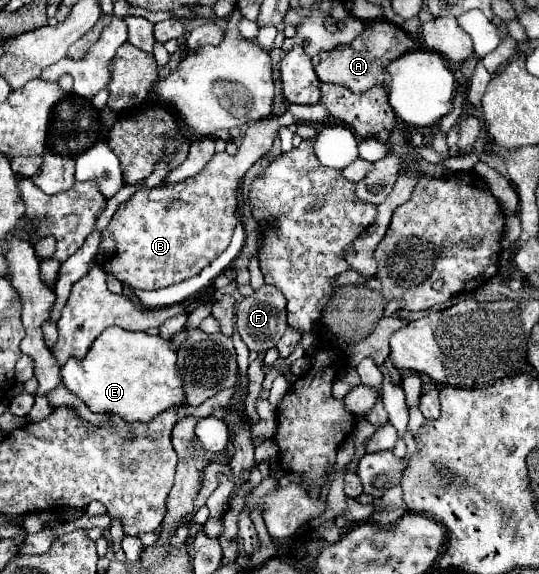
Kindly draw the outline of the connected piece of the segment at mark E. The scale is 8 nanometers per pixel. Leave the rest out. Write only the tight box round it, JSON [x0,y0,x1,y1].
[61,327,185,423]

